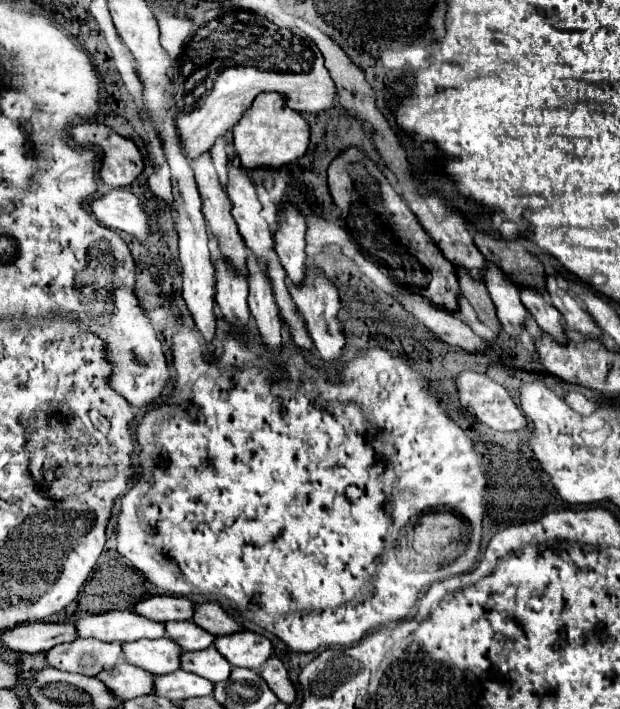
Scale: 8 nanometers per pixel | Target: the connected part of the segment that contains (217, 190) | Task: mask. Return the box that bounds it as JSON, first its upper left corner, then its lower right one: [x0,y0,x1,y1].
[192,152,248,276]

